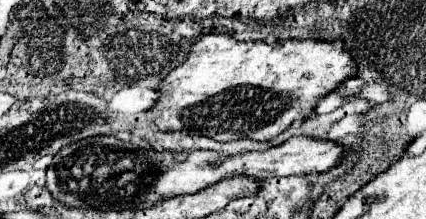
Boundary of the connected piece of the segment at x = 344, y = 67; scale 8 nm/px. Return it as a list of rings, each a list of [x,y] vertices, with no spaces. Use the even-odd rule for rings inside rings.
[[[208,34],[192,42],[184,62],[170,70],[168,76],[160,82],[160,98],[150,108],[150,116],[160,132],[192,132],[214,138],[216,142],[230,142],[238,138],[272,140],[292,122],[308,118],[316,102],[354,72],[356,64],[344,50],[342,42],[332,44],[320,40],[284,40],[264,44],[236,42],[224,34]]]

